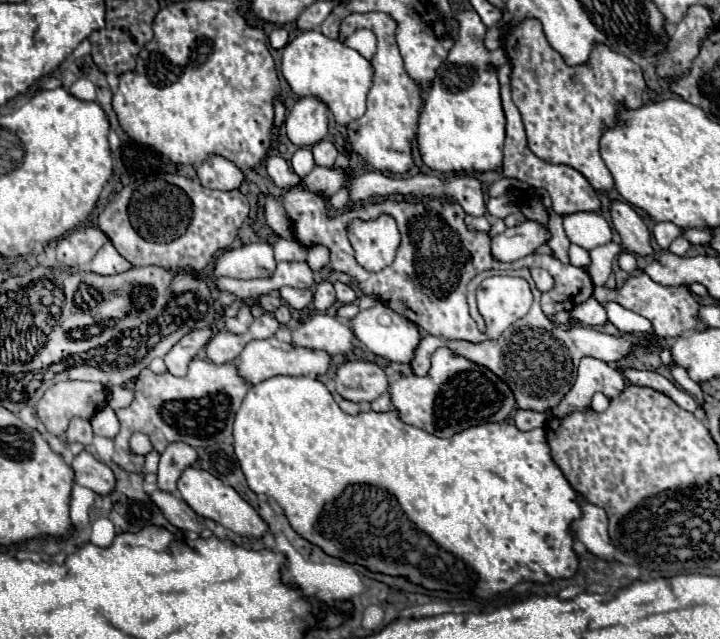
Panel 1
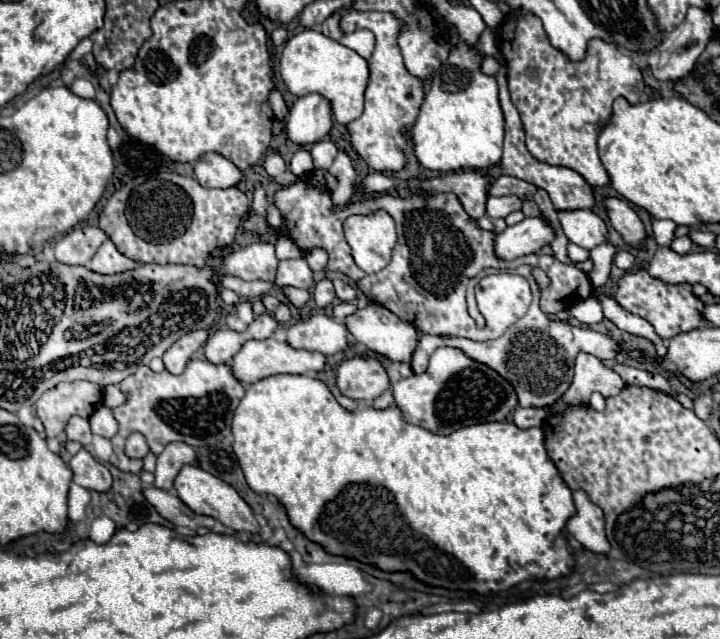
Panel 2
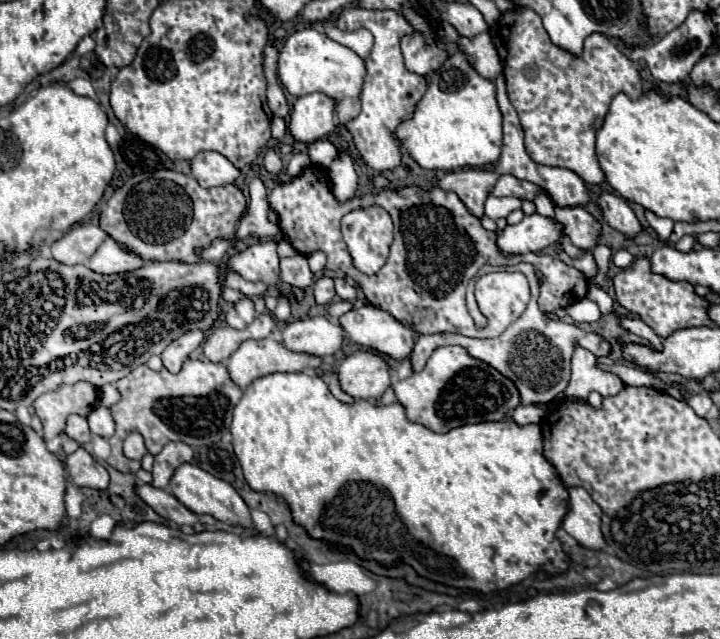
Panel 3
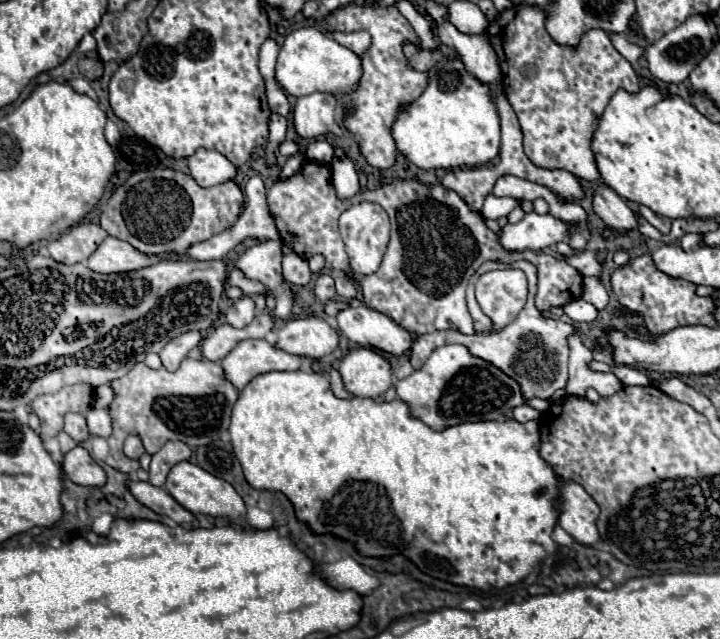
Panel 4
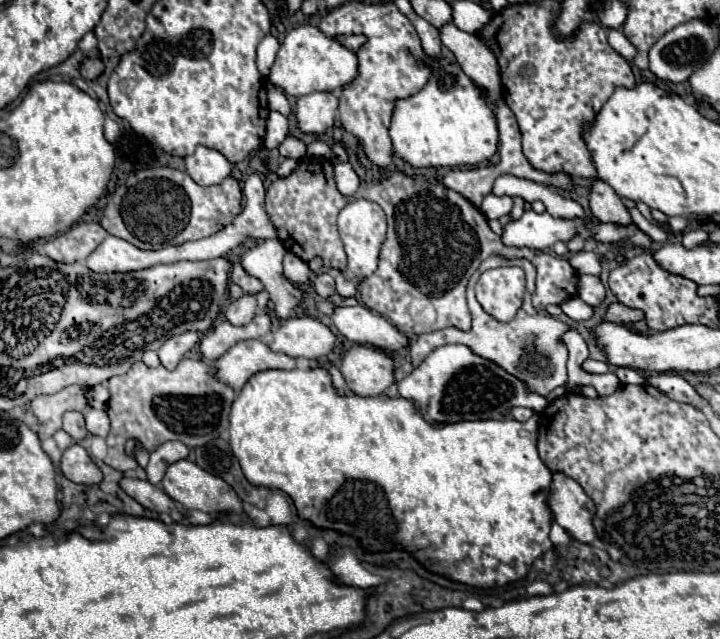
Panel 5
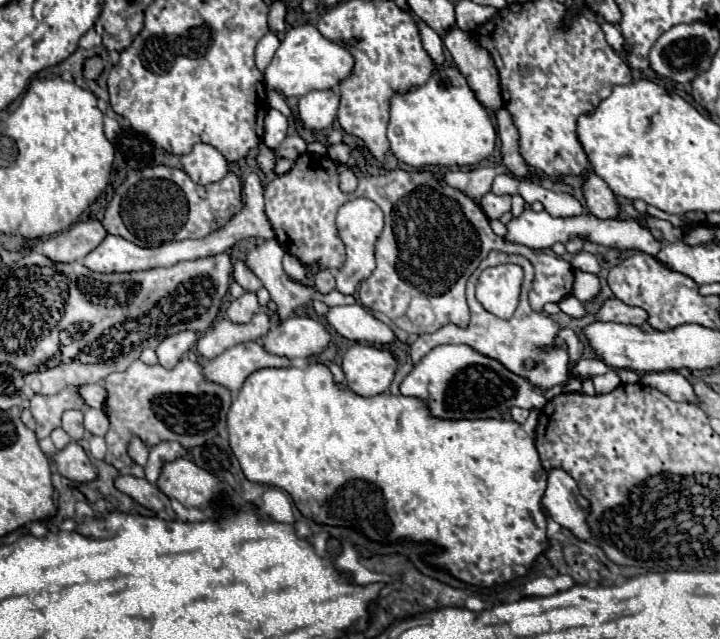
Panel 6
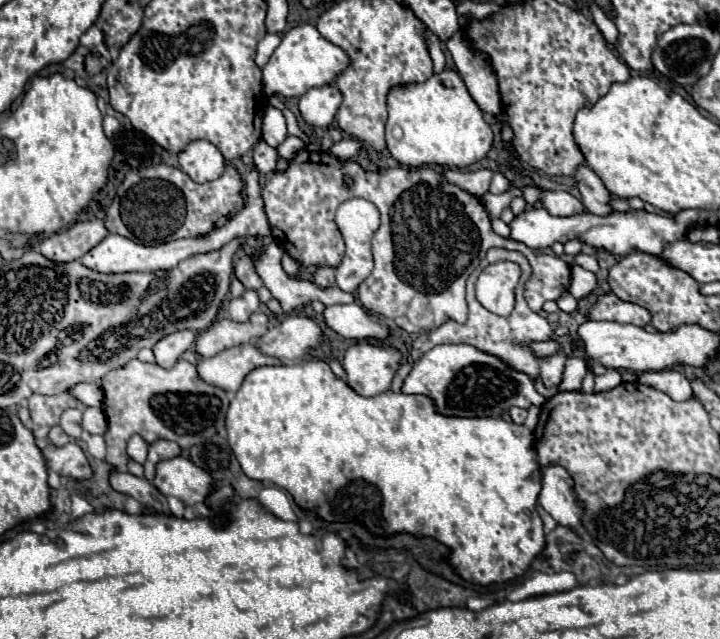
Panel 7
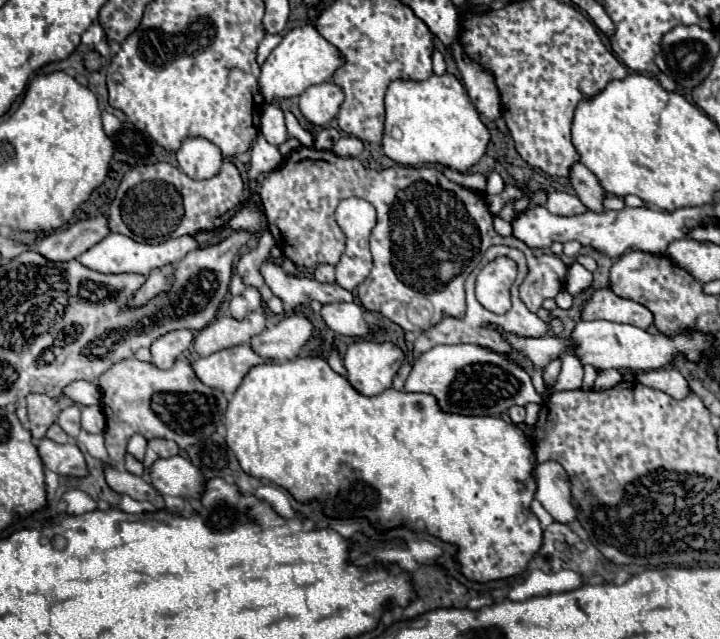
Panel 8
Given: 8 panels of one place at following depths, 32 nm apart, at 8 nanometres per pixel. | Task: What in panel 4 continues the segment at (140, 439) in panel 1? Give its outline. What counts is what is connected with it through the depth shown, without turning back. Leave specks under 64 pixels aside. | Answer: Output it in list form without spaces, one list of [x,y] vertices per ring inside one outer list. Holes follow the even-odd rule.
[[[128,436],[128,440],[124,442],[124,454],[128,458],[138,458],[142,452],[144,452],[144,448],[142,448],[140,438],[138,436]]]

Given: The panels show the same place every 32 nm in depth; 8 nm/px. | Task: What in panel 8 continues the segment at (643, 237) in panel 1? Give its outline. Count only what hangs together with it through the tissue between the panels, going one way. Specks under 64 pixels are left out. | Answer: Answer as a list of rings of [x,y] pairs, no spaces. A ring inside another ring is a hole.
[[[574,162],[570,166],[570,176],[568,176],[576,196],[584,202],[586,208],[590,208],[592,212],[602,212],[602,200],[606,196],[606,192],[602,190],[598,178],[582,164],[582,162]]]

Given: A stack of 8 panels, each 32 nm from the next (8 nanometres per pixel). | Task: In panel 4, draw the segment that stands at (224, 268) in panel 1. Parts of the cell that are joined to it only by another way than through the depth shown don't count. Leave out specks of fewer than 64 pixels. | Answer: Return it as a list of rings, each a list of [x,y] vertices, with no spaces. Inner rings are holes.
[[[266,240],[262,244],[254,244],[244,254],[240,254],[238,260],[236,260],[236,268],[240,268],[244,272],[244,276],[248,276],[252,280],[260,280],[268,288],[268,294],[274,296],[274,300],[276,300],[276,308],[274,308],[276,318],[288,320],[296,294],[292,292],[290,284],[282,278],[282,266],[280,266],[280,262],[282,262],[282,242],[280,240]]]

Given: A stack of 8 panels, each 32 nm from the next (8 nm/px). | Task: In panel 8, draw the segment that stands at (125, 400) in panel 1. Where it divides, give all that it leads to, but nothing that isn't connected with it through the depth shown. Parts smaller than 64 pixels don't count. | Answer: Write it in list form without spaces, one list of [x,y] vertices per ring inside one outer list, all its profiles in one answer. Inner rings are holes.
[[[74,380],[66,388],[62,388],[62,394],[68,396],[76,404],[84,404],[84,406],[100,404],[100,390],[98,390],[98,386],[94,382]]]

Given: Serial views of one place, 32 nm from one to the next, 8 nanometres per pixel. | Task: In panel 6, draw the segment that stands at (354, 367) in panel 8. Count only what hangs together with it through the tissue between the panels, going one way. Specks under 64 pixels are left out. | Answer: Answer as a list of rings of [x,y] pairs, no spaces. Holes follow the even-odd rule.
[[[352,344],[342,358],[346,386],[360,396],[382,394],[390,388],[396,364],[390,350],[370,344]]]

